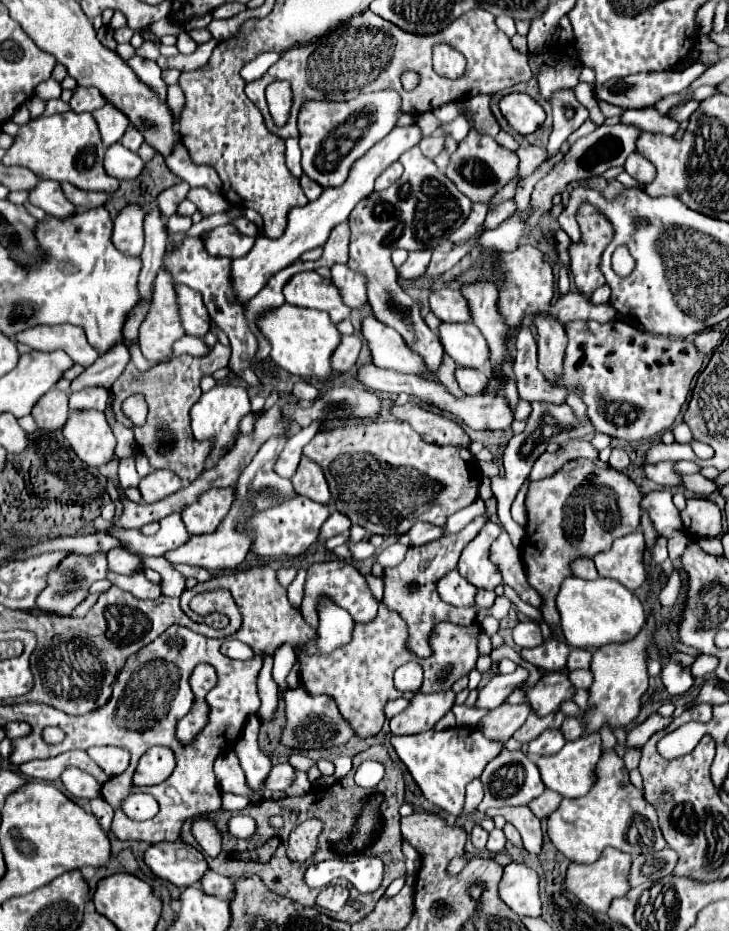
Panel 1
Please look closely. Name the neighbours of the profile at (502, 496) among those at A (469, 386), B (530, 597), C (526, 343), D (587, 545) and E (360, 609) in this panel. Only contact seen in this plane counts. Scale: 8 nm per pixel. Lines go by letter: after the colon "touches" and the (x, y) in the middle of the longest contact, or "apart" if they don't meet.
A: apart
B: touches (509, 536)
C: touches (548, 403)
D: touches (524, 536)
E: apart

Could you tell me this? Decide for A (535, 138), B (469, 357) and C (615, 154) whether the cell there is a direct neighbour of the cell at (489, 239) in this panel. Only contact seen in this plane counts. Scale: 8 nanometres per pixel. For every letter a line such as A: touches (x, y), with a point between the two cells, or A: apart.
A: apart
B: apart
C: touches (529, 216)

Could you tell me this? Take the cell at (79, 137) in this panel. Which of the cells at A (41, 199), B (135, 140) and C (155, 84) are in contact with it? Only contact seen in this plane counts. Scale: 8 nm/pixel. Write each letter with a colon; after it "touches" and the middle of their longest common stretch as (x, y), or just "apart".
A: touches (51, 179)
B: apart
C: apart

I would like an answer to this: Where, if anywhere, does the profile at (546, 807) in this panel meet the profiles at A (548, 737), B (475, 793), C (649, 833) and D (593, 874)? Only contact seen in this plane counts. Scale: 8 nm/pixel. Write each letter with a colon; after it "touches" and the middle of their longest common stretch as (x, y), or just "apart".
A: apart
B: apart
C: touches (555, 808)
D: apart

